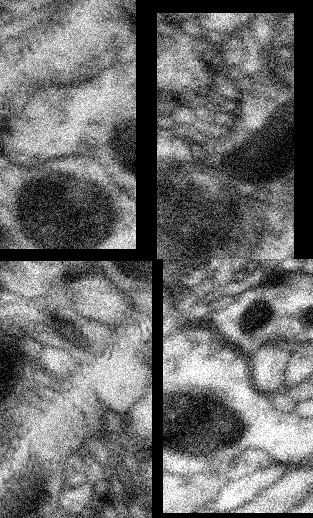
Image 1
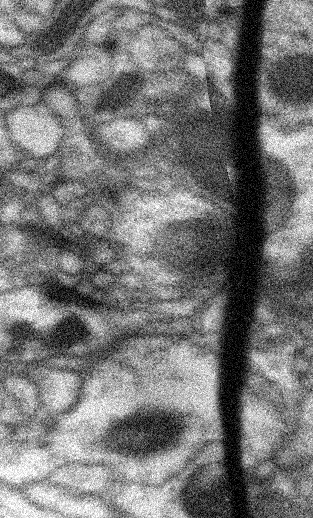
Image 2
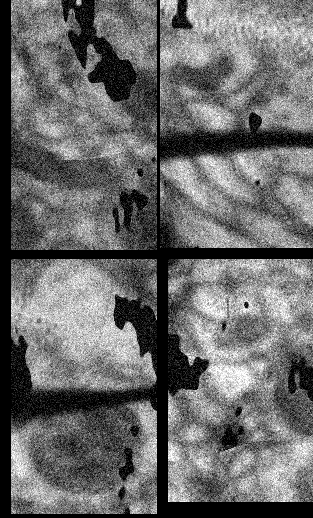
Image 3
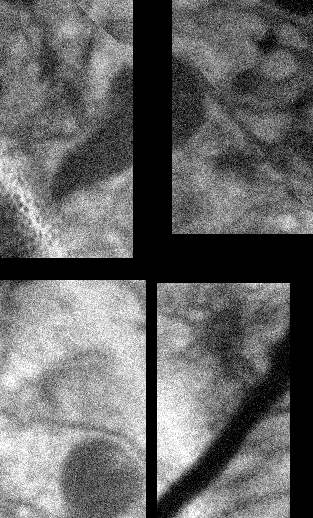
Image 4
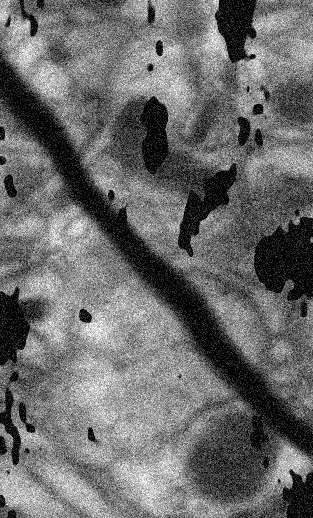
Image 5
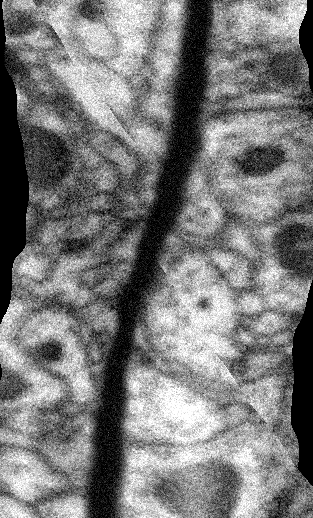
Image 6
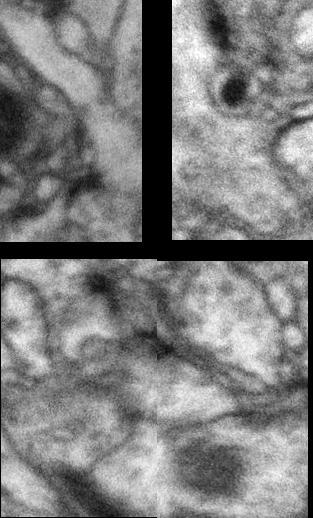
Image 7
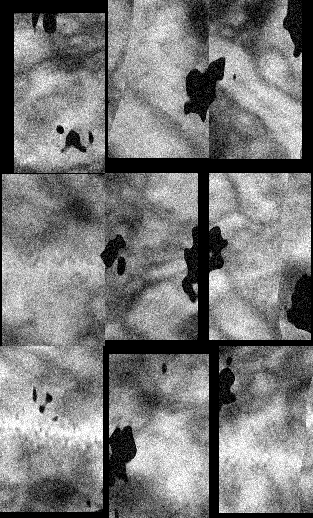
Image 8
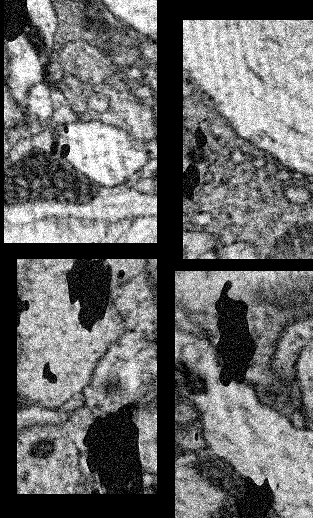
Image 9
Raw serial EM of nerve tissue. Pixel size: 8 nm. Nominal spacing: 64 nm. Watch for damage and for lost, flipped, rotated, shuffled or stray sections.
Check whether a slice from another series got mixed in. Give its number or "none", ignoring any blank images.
9

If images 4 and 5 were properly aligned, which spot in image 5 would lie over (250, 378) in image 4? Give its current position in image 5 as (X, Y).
(73, 325)

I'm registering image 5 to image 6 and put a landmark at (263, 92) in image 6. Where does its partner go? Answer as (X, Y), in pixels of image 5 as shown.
(281, 126)

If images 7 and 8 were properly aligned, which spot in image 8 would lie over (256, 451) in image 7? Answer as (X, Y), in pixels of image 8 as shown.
(68, 94)

